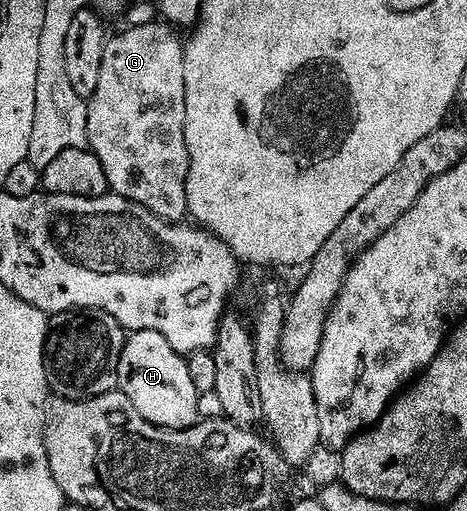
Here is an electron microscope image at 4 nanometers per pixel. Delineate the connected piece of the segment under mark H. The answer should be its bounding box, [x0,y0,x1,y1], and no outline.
[118,331,199,431]

